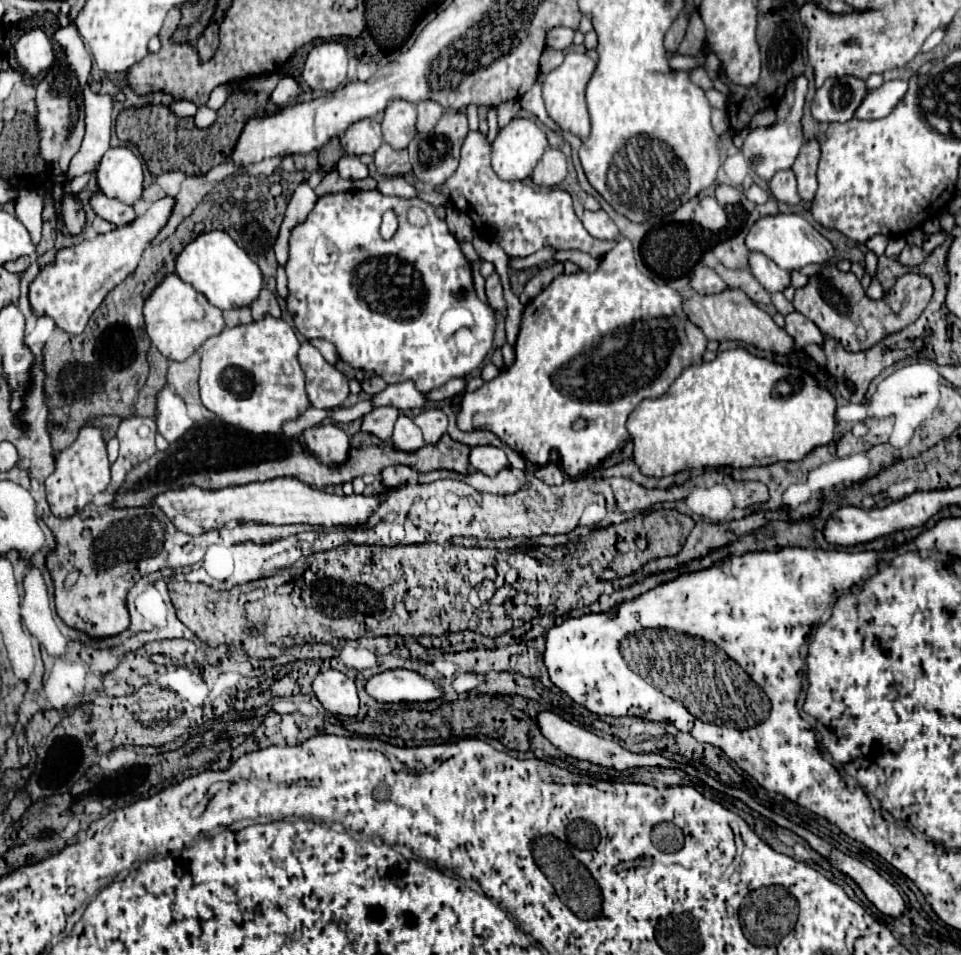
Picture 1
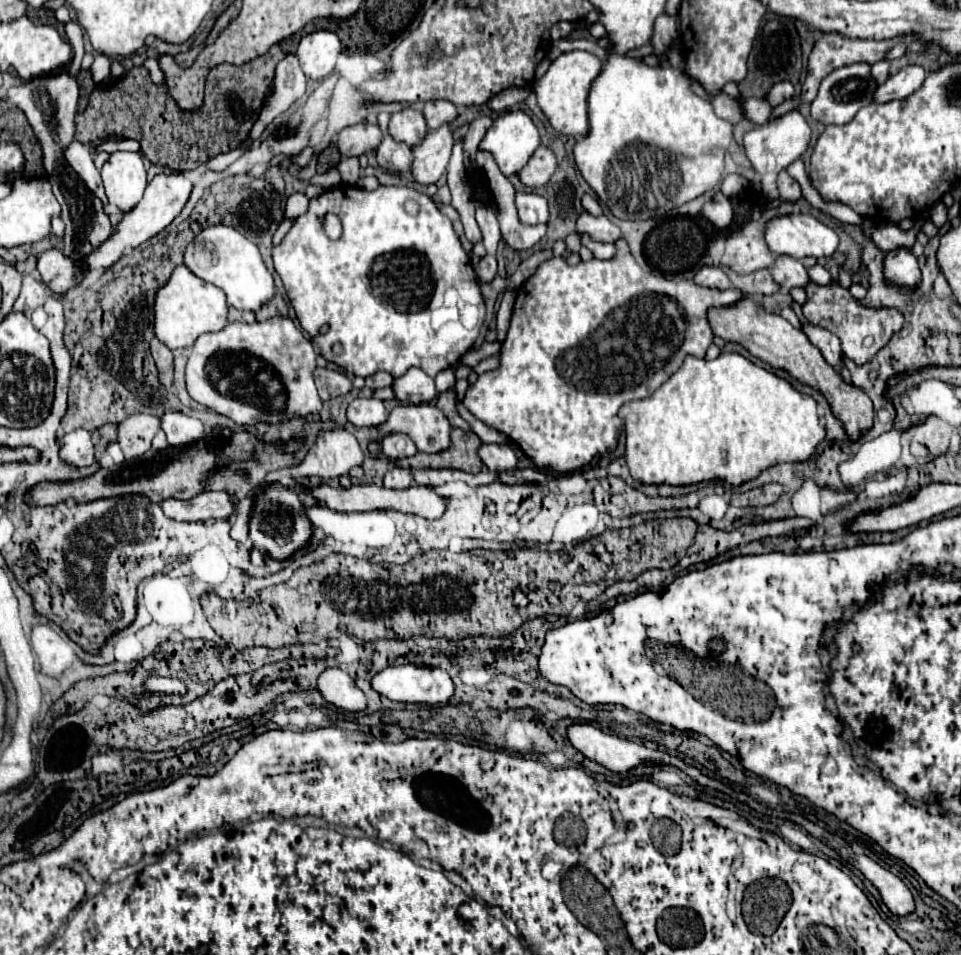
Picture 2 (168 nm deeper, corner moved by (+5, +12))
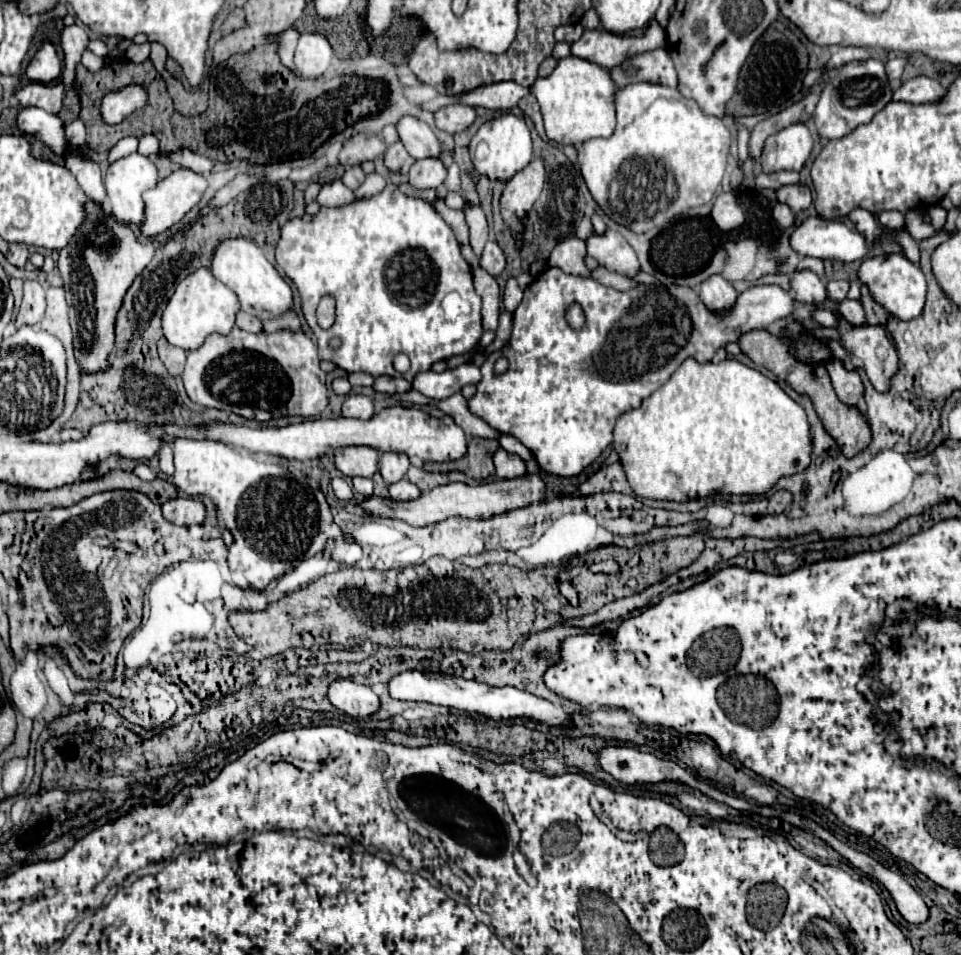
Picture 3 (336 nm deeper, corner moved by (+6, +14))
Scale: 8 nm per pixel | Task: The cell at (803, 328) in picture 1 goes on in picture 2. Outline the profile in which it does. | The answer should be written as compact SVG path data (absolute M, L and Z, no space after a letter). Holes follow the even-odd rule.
M802 320L802 330L810 338L810 342L820 348L820 352L828 360L828 364L832 364L838 370L838 362L842 358L840 340L832 332L828 332L828 330L820 328L820 326L814 326L808 320Z

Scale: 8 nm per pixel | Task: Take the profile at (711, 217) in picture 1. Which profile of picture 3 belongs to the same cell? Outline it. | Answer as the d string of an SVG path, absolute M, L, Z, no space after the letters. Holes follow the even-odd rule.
M727 192L727 194L719 194L719 196L715 198L711 218L715 220L715 224L717 224L723 232L729 232L729 230L735 230L735 228L739 228L739 226L743 224L745 214L743 214L741 206L737 204L735 196L733 196L731 192Z

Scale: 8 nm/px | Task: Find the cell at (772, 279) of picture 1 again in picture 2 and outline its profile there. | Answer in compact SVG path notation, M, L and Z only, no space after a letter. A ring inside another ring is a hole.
M778 256L768 270L770 270L772 278L780 286L786 286L786 288L794 288L794 286L802 288L810 282L806 268L800 264L800 260L792 258L792 256Z

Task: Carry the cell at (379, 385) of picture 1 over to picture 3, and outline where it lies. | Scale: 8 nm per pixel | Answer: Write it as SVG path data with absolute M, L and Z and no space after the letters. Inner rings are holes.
M379 376L373 384L373 388L377 392L383 392L383 394L403 394L403 392L409 392L411 390L411 382L407 382L405 378L393 378L393 376Z

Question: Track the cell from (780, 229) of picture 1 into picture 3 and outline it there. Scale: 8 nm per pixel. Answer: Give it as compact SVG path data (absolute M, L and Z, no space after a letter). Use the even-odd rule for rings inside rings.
M821 216L807 218L801 226L797 226L791 234L791 246L801 256L813 256L821 260L837 260L837 262L855 262L867 256L871 250L871 244L867 244L865 234L851 230L847 224L837 220L825 220Z

